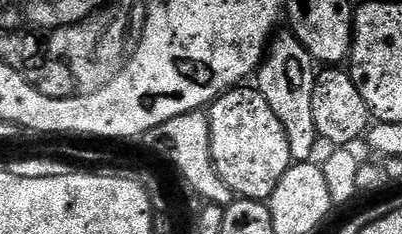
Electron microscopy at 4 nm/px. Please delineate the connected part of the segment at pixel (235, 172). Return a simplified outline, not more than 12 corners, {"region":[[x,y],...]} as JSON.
{"region":[[258,89],[210,104],[213,165],[238,198],[270,200],[292,159]]}

